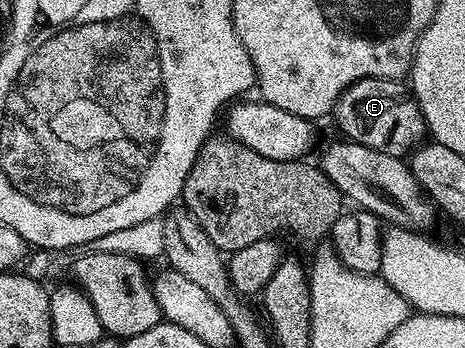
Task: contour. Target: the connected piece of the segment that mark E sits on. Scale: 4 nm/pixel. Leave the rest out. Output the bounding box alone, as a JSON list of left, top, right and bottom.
[335,77,428,158]

